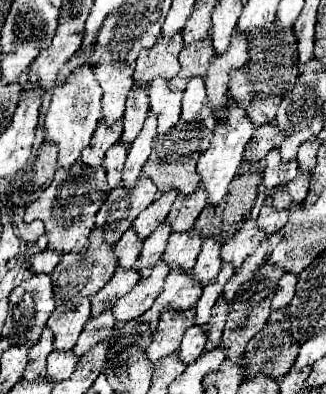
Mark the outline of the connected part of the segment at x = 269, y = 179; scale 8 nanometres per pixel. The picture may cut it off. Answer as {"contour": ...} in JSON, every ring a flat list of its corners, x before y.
{"contour":[[271,149,267,153,267,167,263,171,263,185,267,187,267,193,280,185,285,185,294,179,298,173,298,165,295,159,283,161,279,149]]}

